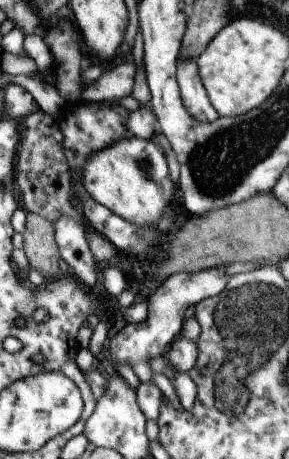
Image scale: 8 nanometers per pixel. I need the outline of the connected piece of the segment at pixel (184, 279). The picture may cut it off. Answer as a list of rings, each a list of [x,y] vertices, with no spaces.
[[[217,266],[198,272],[179,272],[167,278],[149,297],[148,320],[140,324],[125,325],[110,341],[110,351],[115,362],[129,365],[139,377],[140,382],[151,382],[153,379],[154,359],[166,357],[170,345],[181,336],[188,311],[201,303],[204,299],[222,294],[226,290],[228,281],[225,266]]]

